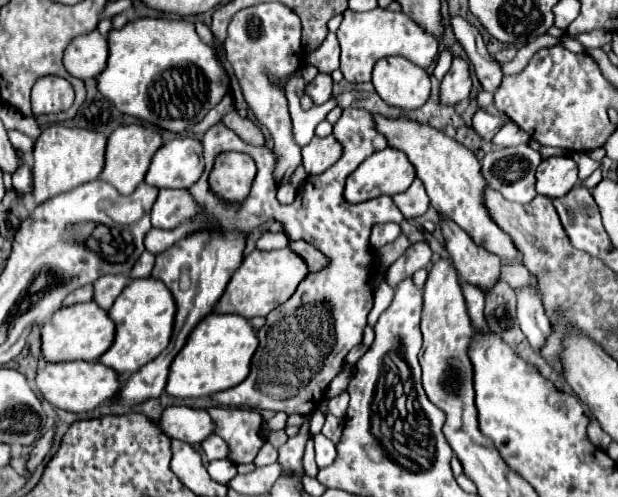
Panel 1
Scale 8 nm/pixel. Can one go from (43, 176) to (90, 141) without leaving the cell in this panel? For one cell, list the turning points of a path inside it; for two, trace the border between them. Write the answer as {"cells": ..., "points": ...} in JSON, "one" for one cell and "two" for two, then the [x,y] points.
{"cells":"one","points":[[43,174],[49,158]]}

